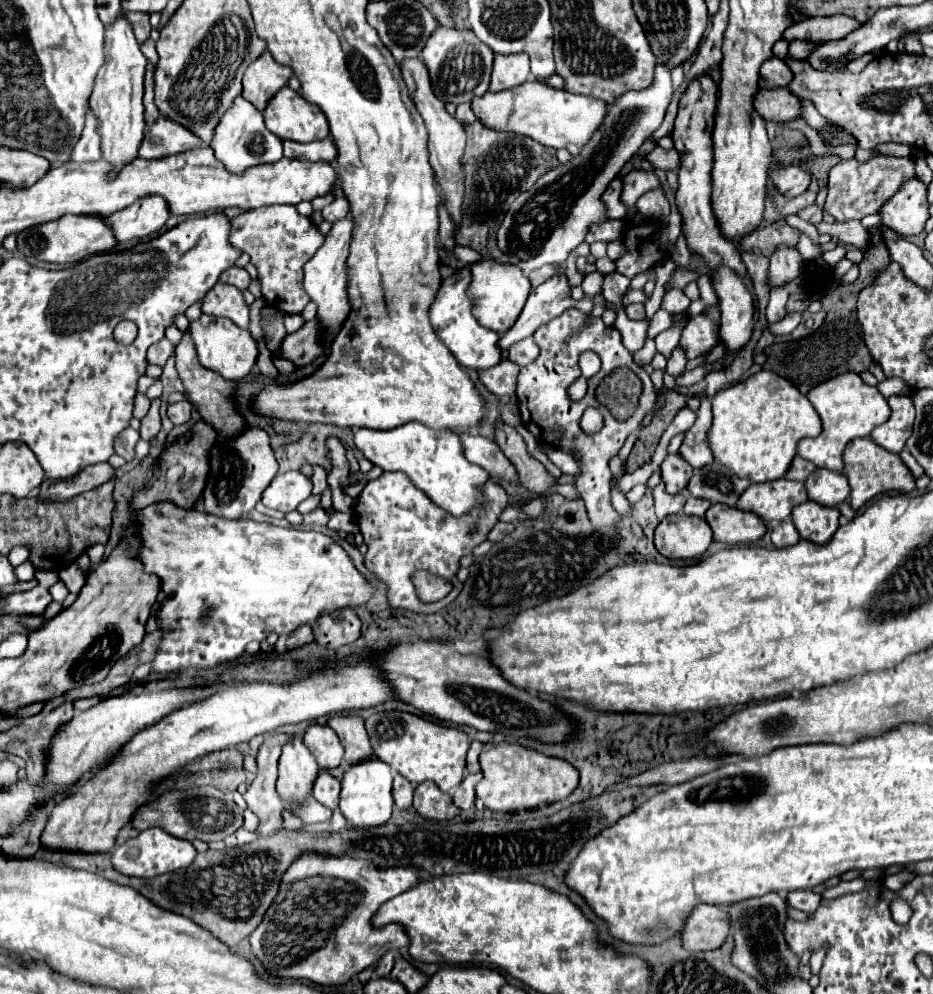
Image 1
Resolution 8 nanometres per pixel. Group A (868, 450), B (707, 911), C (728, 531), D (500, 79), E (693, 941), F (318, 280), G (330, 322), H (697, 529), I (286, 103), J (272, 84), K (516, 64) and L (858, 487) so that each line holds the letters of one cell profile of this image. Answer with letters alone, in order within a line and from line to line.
A L
B E
C
D K
F G
H
I
J

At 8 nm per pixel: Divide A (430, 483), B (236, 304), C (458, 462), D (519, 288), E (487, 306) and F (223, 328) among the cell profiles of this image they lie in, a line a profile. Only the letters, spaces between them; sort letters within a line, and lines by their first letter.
A C
B
D E
F

